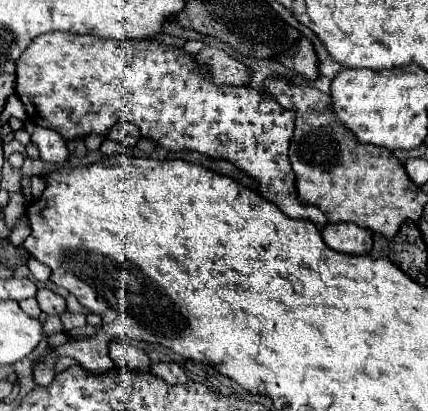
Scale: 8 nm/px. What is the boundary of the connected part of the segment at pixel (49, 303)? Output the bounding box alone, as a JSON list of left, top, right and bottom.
[36,289,66,315]

